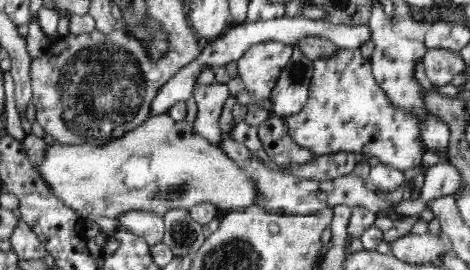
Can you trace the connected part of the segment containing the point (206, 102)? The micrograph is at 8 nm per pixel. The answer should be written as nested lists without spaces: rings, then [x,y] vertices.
[[[205,68],[197,76],[192,96],[197,105],[197,117],[193,123],[194,131],[205,138],[211,145],[222,147],[224,134],[218,124],[218,117],[224,101],[228,99],[230,91],[226,84],[216,80],[216,68]]]

